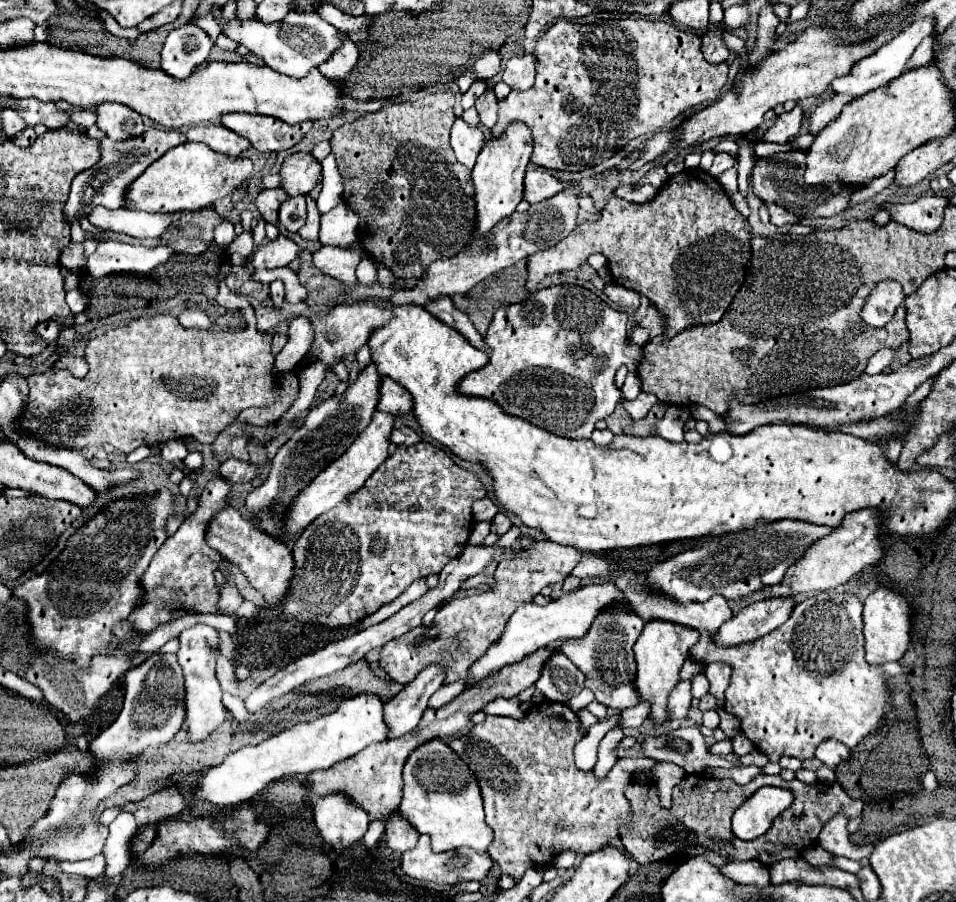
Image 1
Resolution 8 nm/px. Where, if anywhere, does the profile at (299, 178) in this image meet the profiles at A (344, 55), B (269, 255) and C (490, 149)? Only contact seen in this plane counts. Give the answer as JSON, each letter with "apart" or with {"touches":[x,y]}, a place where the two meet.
{"A":"apart","B":"apart","C":"apart"}

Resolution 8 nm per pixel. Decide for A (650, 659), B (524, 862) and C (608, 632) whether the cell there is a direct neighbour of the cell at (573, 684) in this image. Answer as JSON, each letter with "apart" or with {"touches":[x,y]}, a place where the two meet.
{"A":"apart","B":{"touches":[555,701]},"C":{"touches":[575,665]}}

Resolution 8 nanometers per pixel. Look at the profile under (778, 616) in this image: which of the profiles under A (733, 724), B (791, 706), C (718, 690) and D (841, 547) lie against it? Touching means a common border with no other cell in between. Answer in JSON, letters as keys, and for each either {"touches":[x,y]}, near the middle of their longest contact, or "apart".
{"A":"apart","B":{"touches":[750,640]},"C":"apart","D":{"touches":[782,596]}}

